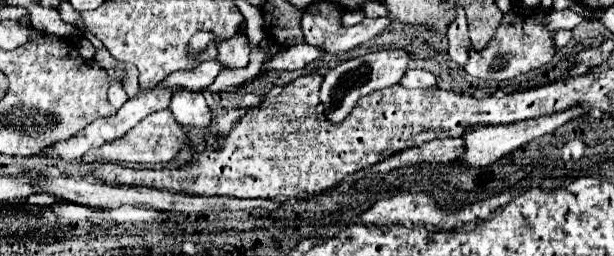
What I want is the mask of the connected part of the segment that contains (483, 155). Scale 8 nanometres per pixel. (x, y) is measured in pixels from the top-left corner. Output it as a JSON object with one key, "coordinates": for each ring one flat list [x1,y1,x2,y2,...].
{"coordinates":[[572,106,572,110,562,110,560,114,548,114,548,116,540,116,540,118,532,118,530,122,514,122,514,124,500,124,500,126,478,126,476,130,468,130,466,136,466,152,460,156,462,162,466,162,468,166,488,166,492,162,496,162,500,156,510,154,512,150,524,146,526,142,554,132,558,126,562,126,564,122,578,118,584,114,584,106]]}

